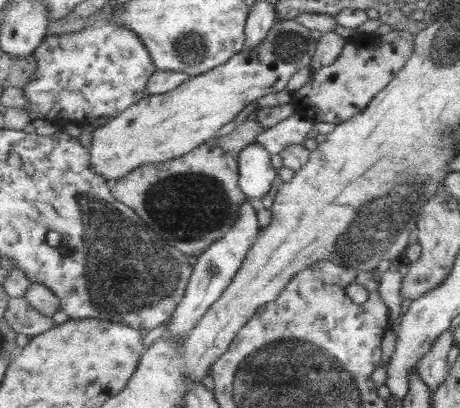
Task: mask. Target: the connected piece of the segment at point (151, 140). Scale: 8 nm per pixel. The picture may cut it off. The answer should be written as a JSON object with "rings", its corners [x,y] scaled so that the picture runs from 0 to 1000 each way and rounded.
{"rings":[[[609,49],[583,76],[580,91],[561,113],[535,118],[496,154],[439,186],[417,189],[383,223],[363,225],[363,230],[326,230],[313,245],[298,250],[289,262],[272,270],[265,284],[246,287],[237,301],[204,324],[202,353],[196,358],[202,375],[202,409],[248,451],[263,436],[274,436],[298,412],[396,387],[426,370],[441,353],[470,343],[474,338],[470,324],[483,319],[483,309],[509,299],[539,250],[559,248],[565,235],[578,235],[578,230],[615,223],[624,216],[635,181],[650,167],[672,162],[687,103],[674,81],[676,74],[654,51]]]}

